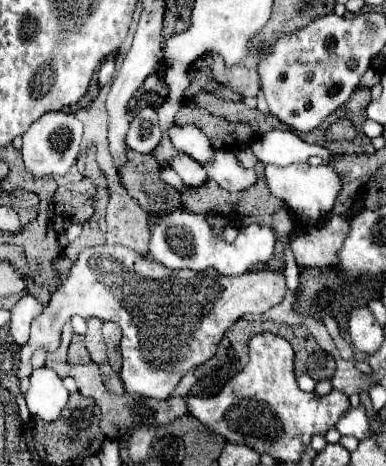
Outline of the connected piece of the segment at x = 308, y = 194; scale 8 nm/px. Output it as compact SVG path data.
M294 163L288 167L266 165L264 177L270 195L286 203L302 223L316 223L318 219L326 217L340 191L340 177L328 165L320 165L320 167L310 167L308 163Z

